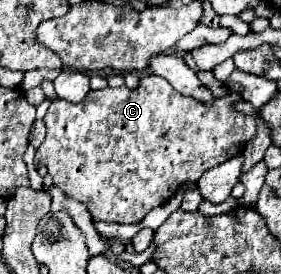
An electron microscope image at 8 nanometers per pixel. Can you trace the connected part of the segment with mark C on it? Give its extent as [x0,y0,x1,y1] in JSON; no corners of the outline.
[35,75,257,223]

